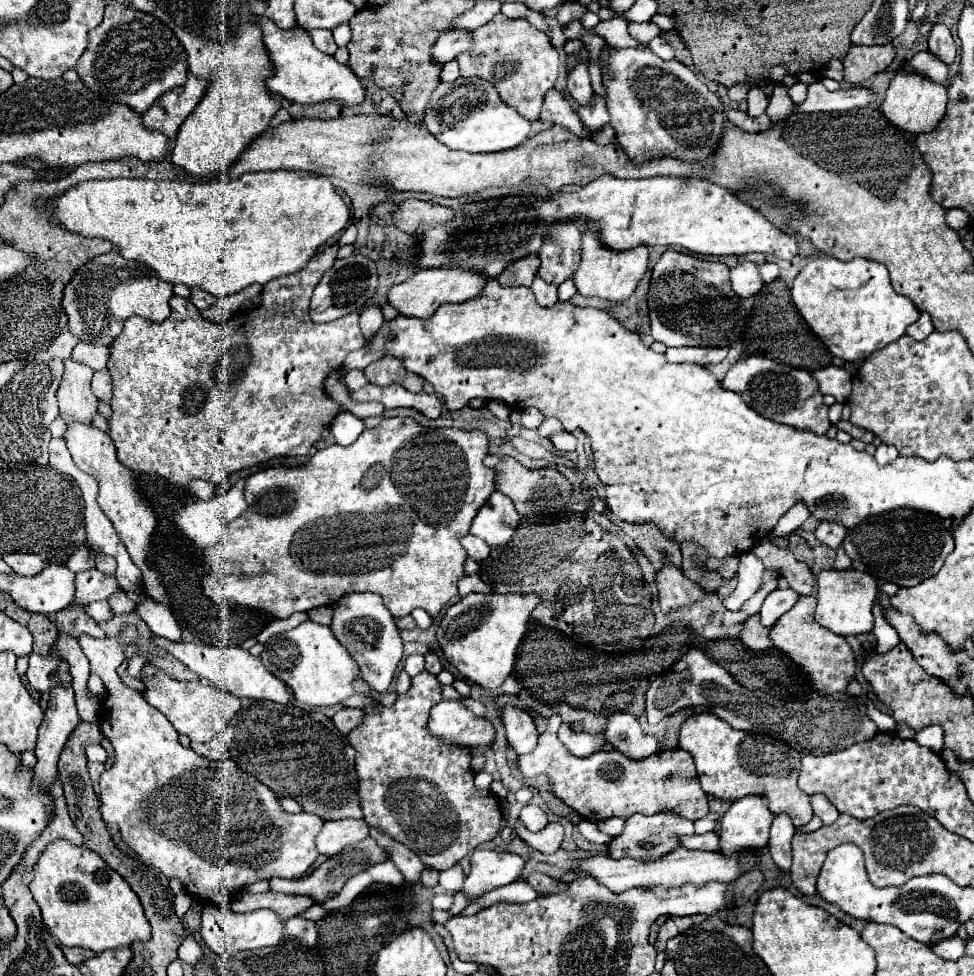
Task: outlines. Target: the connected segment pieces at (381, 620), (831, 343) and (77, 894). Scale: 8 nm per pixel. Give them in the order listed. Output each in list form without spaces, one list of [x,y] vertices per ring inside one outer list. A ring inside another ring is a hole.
[[[347,593],[333,605],[331,631],[337,637],[337,641],[343,643],[351,657],[359,663],[363,679],[375,691],[385,693],[391,685],[395,667],[401,661],[403,641],[391,611],[383,603],[383,597],[377,597],[375,593]]]
[[[835,257],[809,259],[793,281],[791,297],[831,355],[845,361],[867,359],[873,351],[903,337],[905,329],[919,319],[919,309],[891,287],[887,267],[861,257],[847,263]]]
[[[65,839],[53,841],[43,855],[39,857],[35,869],[33,869],[33,881],[29,883],[29,889],[41,907],[43,921],[49,929],[49,933],[67,947],[83,947],[93,953],[101,953],[107,949],[119,949],[119,947],[131,947],[137,941],[149,941],[151,939],[151,927],[143,913],[143,907],[131,887],[115,873],[107,863],[87,847],[71,845]]]

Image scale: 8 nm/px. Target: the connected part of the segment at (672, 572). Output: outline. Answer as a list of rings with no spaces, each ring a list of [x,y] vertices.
[[[663,561],[663,567],[655,573],[655,587],[659,593],[659,607],[665,615],[709,595],[699,583],[689,581],[683,569],[671,561]]]

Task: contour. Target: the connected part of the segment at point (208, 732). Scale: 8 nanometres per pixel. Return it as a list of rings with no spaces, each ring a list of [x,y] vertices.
[[[149,665],[145,667],[145,681],[147,685],[145,689],[145,697],[147,701],[157,707],[169,721],[171,725],[187,735],[193,743],[209,743],[213,737],[217,737],[225,723],[239,711],[241,701],[239,697],[233,697],[229,693],[223,693],[221,689],[207,685],[207,683],[199,683],[199,681],[177,681],[173,677],[169,677],[167,673],[163,673],[161,669]]]

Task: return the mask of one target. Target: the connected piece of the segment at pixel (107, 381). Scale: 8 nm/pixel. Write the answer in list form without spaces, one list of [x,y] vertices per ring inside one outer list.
[[[97,371],[93,375],[93,387],[91,387],[93,395],[99,399],[99,401],[105,401],[105,403],[111,403],[111,377],[107,375],[107,371]]]

